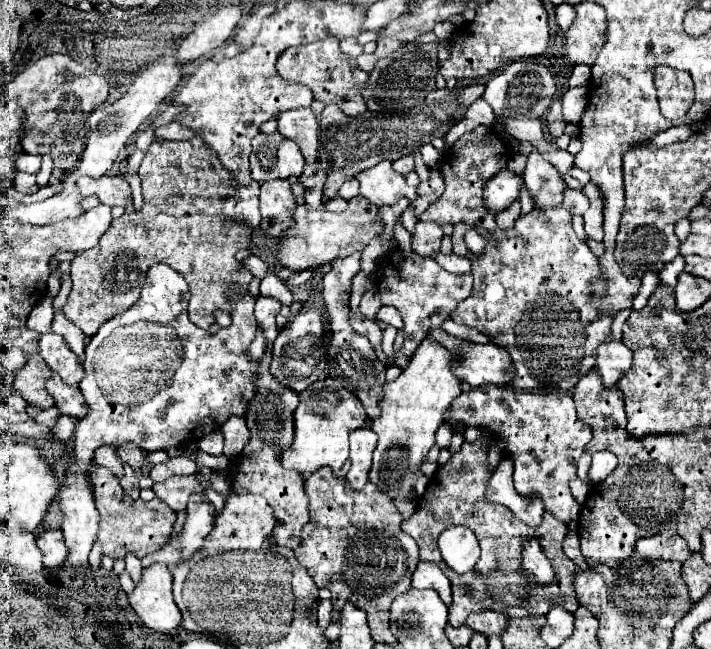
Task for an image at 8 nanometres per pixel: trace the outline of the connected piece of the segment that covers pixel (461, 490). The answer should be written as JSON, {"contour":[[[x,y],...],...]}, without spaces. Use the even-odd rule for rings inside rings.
{"contour":[[[464,439],[460,451],[452,453],[452,457],[444,465],[440,465],[432,475],[430,485],[426,487],[426,493],[420,497],[414,515],[402,521],[404,533],[414,537],[414,541],[420,547],[420,561],[436,563],[452,583],[452,605],[448,607],[450,625],[452,627],[466,625],[468,613],[474,613],[478,609],[500,611],[506,617],[526,617],[526,615],[546,615],[554,605],[562,605],[566,611],[574,613],[578,609],[578,601],[574,597],[572,577],[576,575],[578,567],[562,551],[562,541],[568,533],[566,523],[556,521],[552,513],[544,513],[540,529],[528,529],[528,525],[520,525],[520,521],[516,521],[516,517],[512,517],[512,513],[508,513],[504,505],[488,505],[488,501],[484,501],[484,493],[490,477],[492,477],[492,469],[488,463],[488,445],[484,441],[470,443]],[[448,525],[470,527],[480,543],[480,559],[474,565],[474,569],[464,575],[454,573],[444,563],[438,551],[438,543],[436,543],[438,535]],[[532,533],[540,537],[542,549],[556,573],[556,581],[552,581],[552,585],[542,585],[542,587],[532,585],[528,577],[524,577],[524,571],[520,569],[522,543],[524,537],[532,537]]]}

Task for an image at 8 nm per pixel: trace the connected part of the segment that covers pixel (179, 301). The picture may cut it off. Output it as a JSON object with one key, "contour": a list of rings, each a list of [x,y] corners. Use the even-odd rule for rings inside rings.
{"contour":[[[158,263],[148,269],[140,299],[128,311],[106,321],[86,345],[86,377],[80,381],[80,391],[88,401],[90,413],[76,425],[72,463],[66,471],[66,483],[58,495],[62,511],[62,533],[70,551],[68,563],[72,567],[86,565],[92,541],[98,533],[98,513],[94,507],[90,483],[90,469],[94,467],[94,451],[98,447],[118,441],[132,441],[148,453],[166,451],[172,447],[188,447],[214,429],[220,429],[230,415],[244,415],[252,393],[256,393],[252,377],[256,377],[258,361],[246,355],[258,331],[254,319],[256,299],[250,293],[238,297],[230,287],[226,299],[234,305],[232,323],[230,327],[220,329],[216,335],[210,335],[188,319],[188,299],[190,291],[184,277],[168,265]],[[128,325],[160,325],[160,329],[172,329],[172,333],[176,333],[176,341],[180,341],[180,365],[176,365],[172,381],[168,381],[168,385],[164,385],[164,389],[160,389],[160,393],[156,393],[152,401],[144,401],[144,405],[116,405],[116,401],[108,401],[108,397],[100,393],[100,385],[96,385],[96,373],[92,373],[92,353],[96,353],[96,345],[100,345],[100,341],[104,341],[108,333],[116,333],[116,329],[128,329]]]}

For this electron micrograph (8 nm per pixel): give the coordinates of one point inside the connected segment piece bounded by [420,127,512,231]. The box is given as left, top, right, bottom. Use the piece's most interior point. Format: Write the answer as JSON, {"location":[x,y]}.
{"location":[478,155]}

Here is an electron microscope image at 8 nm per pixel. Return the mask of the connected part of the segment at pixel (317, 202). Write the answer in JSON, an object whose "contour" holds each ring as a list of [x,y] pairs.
{"contour":[[[320,163],[306,165],[304,173],[298,177],[298,183],[304,187],[304,201],[306,201],[308,209],[322,207],[324,181],[326,181],[326,171],[320,167]]]}

